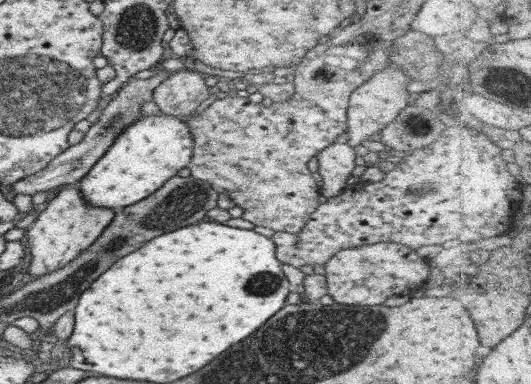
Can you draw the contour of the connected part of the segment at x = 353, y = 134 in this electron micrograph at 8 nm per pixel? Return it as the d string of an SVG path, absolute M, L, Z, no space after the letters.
M392 64L386 66L386 69L372 74L368 80L352 90L345 112L346 133L348 134L346 144L354 147L356 144L368 140L372 134L380 133L384 126L392 122L409 102L406 86L411 81L411 78L401 68Z

